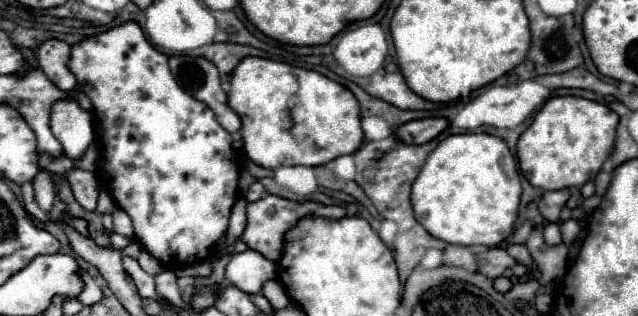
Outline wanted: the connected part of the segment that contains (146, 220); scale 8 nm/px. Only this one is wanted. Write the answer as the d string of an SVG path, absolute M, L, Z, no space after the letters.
M127 21L127 23L121 23L109 31L103 31L99 35L93 35L93 37L87 37L79 43L75 43L71 47L71 59L67 63L67 67L71 69L71 73L77 77L77 85L79 89L91 99L93 103L93 115L95 115L95 129L97 129L97 149L99 149L99 167L97 167L97 177L99 177L99 185L109 191L113 195L113 201L119 205L119 209L123 209L131 221L133 221L133 229L135 229L135 239L137 243L149 251L155 259L159 259L163 265L171 263L171 261L177 261L179 265L187 265L187 263L195 263L195 261L203 261L205 257L209 257L209 253L215 249L215 243L225 235L227 231L227 225L229 225L229 215L231 215L231 209L237 201L237 195L239 195L239 167L235 163L235 151L233 151L233 137L215 121L213 117L213 111L189 97L179 85L177 81L173 79L171 71L169 71L169 65L167 65L167 55L163 55L161 51L157 51L145 37L143 29L139 27L139 23L135 21Z

